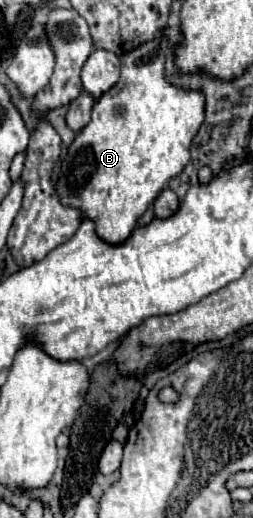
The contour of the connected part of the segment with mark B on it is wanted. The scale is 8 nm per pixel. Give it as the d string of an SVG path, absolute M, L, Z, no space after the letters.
M160 29L152 41L146 41L146 43L138 45L136 49L132 49L130 53L126 53L126 55L120 57L120 79L118 79L118 83L116 83L110 91L106 91L106 93L94 103L92 121L76 135L74 143L72 143L70 149L68 149L66 159L64 159L64 163L62 163L62 175L60 175L58 181L56 181L56 191L58 191L60 199L62 199L62 203L72 205L72 207L78 207L78 209L84 211L84 217L86 217L86 219L94 219L94 223L98 223L98 235L102 235L102 239L110 239L110 243L122 243L122 239L128 239L130 233L132 233L134 227L136 227L138 217L146 211L146 207L158 197L158 193L168 185L168 181L186 167L186 163L190 161L190 143L192 143L192 139L196 137L196 133L198 133L198 129L200 129L200 123L204 121L204 105L206 105L204 93L202 93L202 91L194 91L194 89L174 87L174 85L170 85L170 83L166 81L166 77L164 77L164 63L166 63L166 55L164 55L164 53L166 53L166 47L168 47L168 37L164 35L164 29Z

